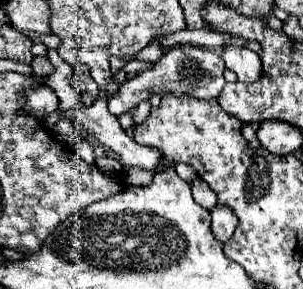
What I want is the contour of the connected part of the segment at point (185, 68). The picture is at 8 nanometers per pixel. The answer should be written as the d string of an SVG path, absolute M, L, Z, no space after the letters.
M179 44L175 48L171 48L169 52L165 52L151 70L147 72L139 72L137 76L125 80L121 84L121 88L117 90L115 96L109 98L109 110L113 116L119 116L123 112L129 112L131 108L135 108L141 100L149 100L151 94L189 94L193 98L203 98L203 100L211 100L217 98L221 94L221 76L225 72L223 66L223 58L211 50L203 50L201 46L191 46L191 44Z

